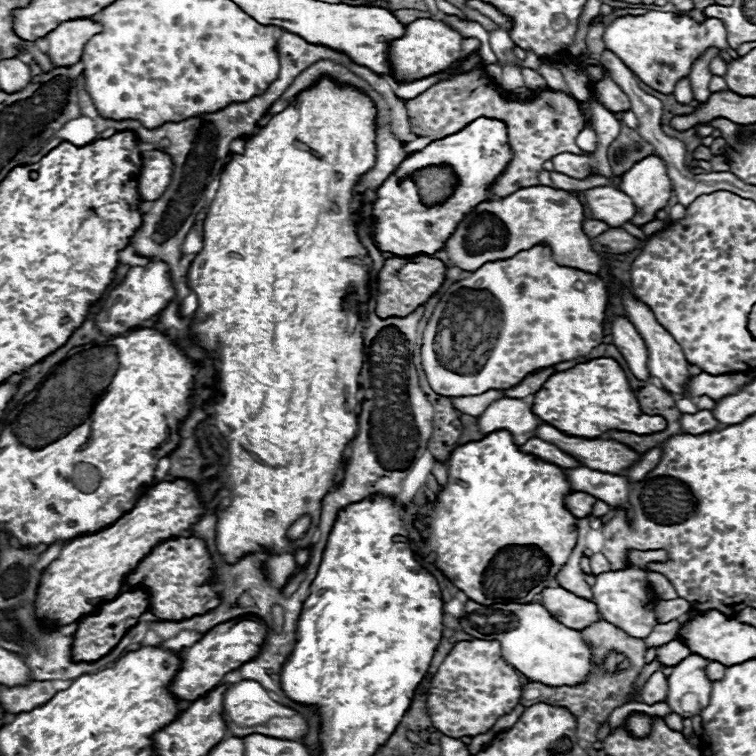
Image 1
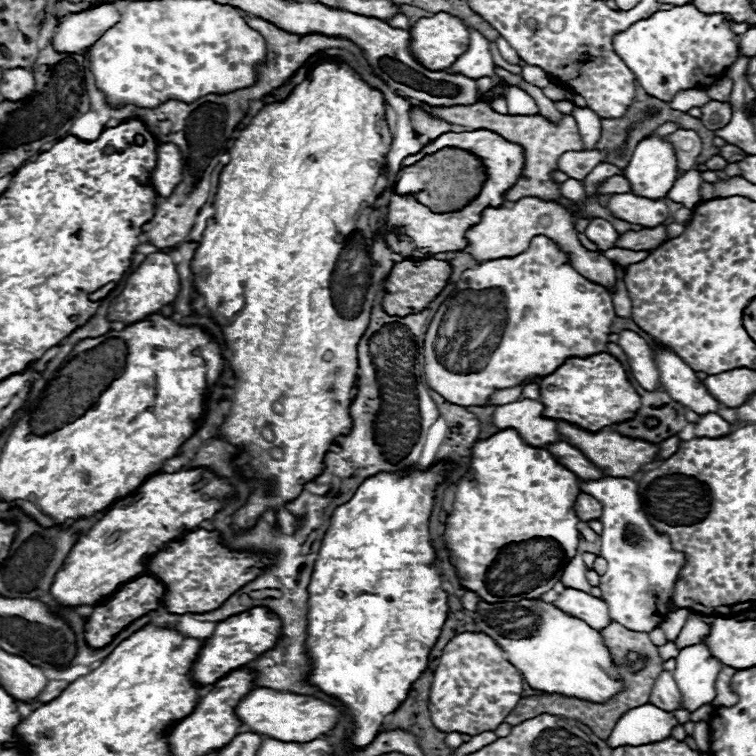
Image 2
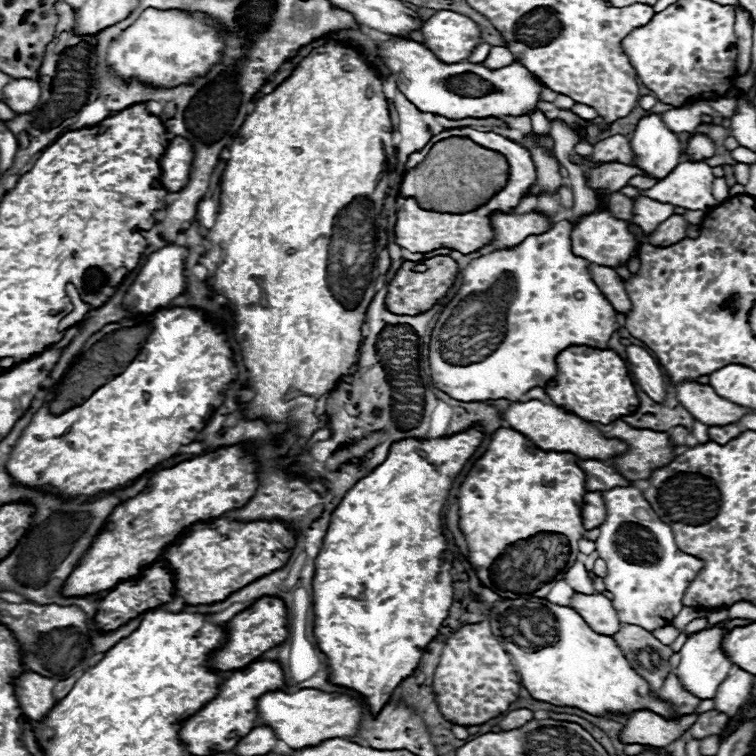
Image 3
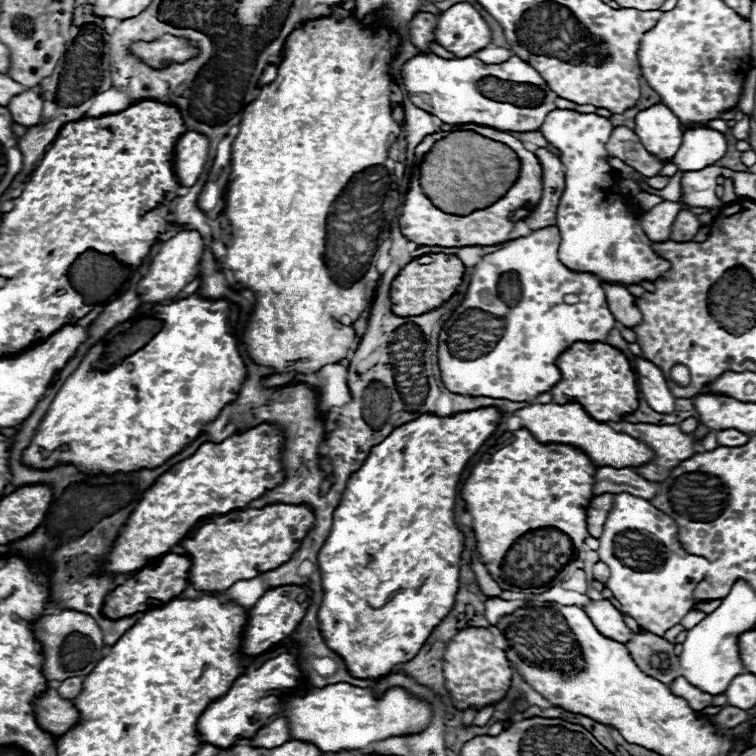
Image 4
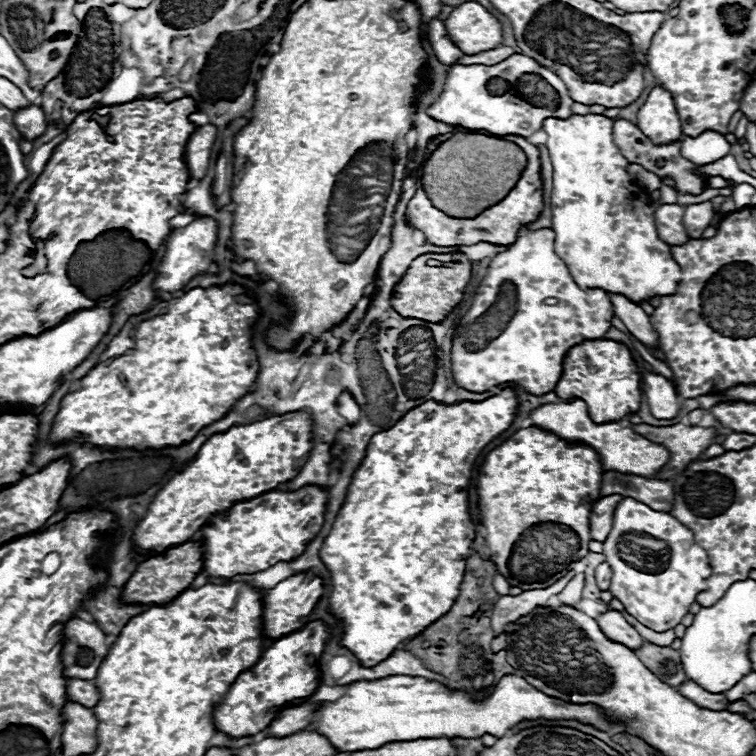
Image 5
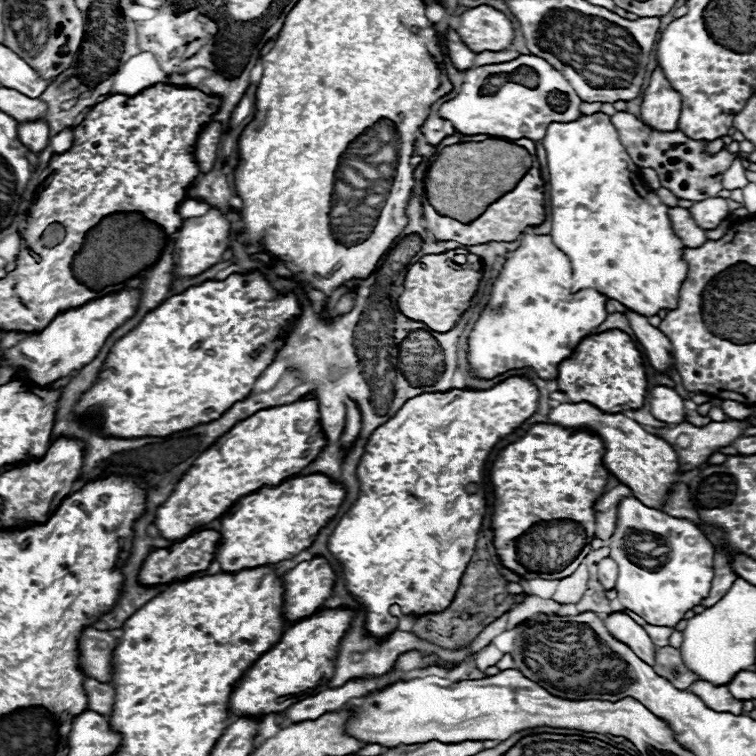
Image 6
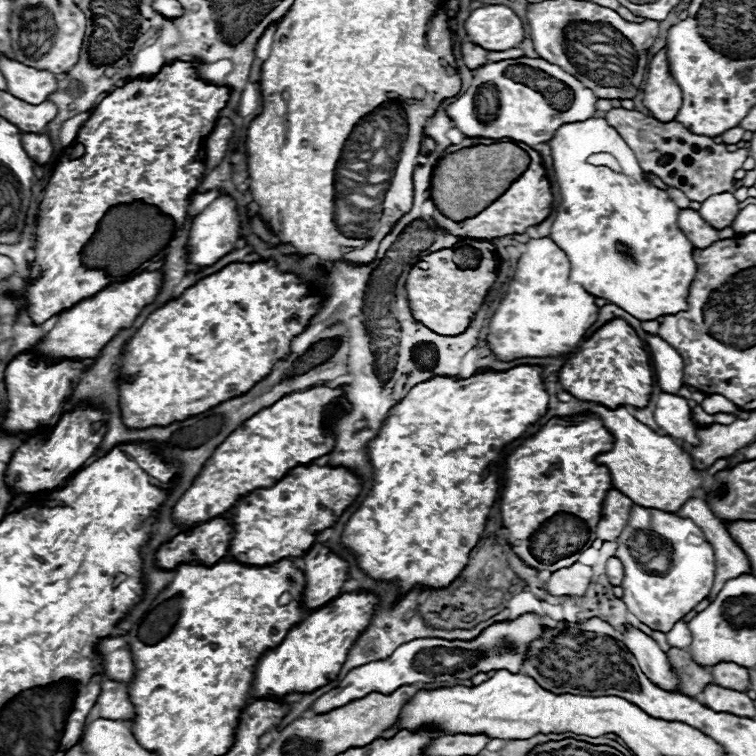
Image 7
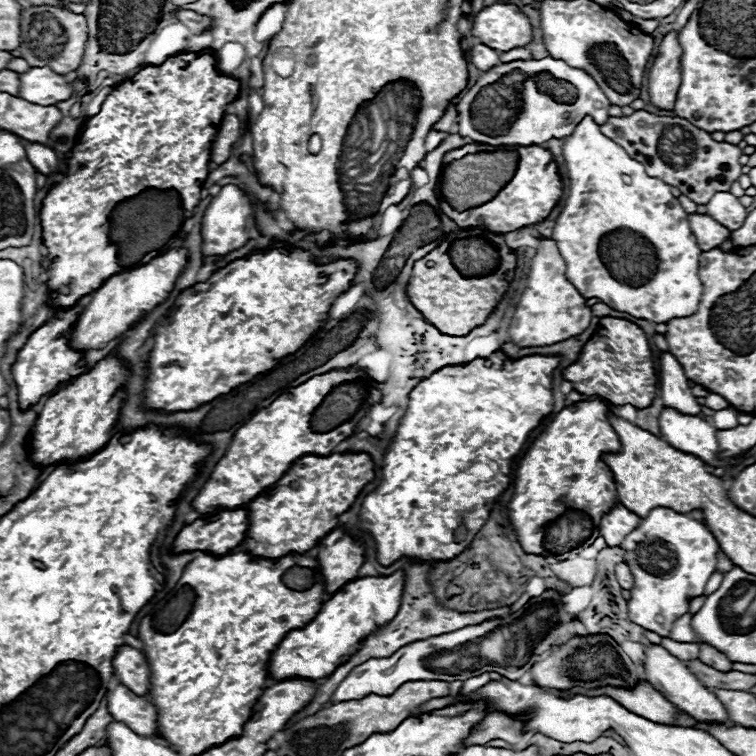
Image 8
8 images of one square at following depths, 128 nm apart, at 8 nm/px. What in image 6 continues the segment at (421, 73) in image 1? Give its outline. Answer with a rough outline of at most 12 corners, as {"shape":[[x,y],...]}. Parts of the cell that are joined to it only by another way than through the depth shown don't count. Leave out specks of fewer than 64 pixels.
{"shape":[[492,6],[468,8],[456,30],[472,52],[506,50],[512,22]]}

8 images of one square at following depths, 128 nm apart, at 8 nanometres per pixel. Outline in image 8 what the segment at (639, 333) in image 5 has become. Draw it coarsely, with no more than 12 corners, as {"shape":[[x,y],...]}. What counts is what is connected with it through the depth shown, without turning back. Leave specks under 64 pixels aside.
{"shape":[[660,352],[659,395],[664,404],[700,416],[700,404],[680,362]]}

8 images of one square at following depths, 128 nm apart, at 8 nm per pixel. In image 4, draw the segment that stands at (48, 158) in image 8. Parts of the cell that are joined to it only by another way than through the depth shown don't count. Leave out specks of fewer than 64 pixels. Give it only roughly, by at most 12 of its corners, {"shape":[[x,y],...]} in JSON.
{"shape":[[24,90],[8,102],[12,120],[30,128],[42,114],[42,98]]}

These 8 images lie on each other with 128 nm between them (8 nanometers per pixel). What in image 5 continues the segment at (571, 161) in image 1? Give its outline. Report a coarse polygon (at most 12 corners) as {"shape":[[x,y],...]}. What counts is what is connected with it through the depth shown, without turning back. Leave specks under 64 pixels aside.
{"shape":[[614,120],[614,144],[622,156],[672,176],[676,190],[702,194],[708,176],[680,154],[680,140],[654,146],[628,120]]}

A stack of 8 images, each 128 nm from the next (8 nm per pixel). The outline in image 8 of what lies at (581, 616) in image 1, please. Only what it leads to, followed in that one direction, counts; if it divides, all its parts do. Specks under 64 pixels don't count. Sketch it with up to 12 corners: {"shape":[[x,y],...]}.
{"shape":[[644,650],[644,680],[696,720],[728,724],[720,700],[668,650]]}

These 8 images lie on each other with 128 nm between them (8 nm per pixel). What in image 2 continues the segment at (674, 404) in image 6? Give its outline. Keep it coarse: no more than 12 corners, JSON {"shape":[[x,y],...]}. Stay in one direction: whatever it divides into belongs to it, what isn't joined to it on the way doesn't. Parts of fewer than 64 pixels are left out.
{"shape":[[632,330],[616,344],[624,350],[636,382],[658,390],[650,344]]}

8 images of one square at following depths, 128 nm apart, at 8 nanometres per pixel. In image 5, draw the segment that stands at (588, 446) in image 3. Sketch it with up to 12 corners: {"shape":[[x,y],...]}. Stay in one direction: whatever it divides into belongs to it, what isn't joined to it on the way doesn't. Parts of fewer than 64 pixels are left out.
{"shape":[[584,400],[542,404],[536,428],[594,448],[604,470],[654,476],[664,446],[618,422],[592,422]]}

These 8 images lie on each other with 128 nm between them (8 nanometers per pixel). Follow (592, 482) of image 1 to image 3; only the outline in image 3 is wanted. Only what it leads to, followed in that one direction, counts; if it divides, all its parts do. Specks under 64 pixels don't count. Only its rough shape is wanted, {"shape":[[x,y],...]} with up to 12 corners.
{"shape":[[640,488],[604,490],[596,550],[618,620],[682,610],[702,560],[676,548]]}

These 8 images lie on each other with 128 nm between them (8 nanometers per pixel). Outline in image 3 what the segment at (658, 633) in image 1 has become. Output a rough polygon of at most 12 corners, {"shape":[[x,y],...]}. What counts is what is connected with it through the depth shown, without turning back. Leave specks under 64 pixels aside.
{"shape":[[684,606],[670,624],[684,632],[690,620],[706,616],[704,608]]}

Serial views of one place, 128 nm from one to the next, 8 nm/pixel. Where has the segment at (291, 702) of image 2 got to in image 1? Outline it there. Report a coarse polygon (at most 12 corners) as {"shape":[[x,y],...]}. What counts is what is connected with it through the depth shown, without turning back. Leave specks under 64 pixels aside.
{"shape":[[254,680],[228,684],[222,716],[232,736],[302,738],[306,720]]}

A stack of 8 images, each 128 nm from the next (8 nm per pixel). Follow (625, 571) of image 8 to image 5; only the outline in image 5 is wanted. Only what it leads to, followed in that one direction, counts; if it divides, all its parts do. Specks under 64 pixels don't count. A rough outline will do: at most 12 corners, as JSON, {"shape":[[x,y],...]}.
{"shape":[[606,562],[596,566],[596,584],[610,588],[612,570]]}

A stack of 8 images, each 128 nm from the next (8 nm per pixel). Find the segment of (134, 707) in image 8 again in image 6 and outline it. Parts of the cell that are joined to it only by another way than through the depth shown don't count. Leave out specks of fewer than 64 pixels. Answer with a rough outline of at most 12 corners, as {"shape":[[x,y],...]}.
{"shape":[[86,678],[88,710],[112,712],[116,692],[110,684]]}

